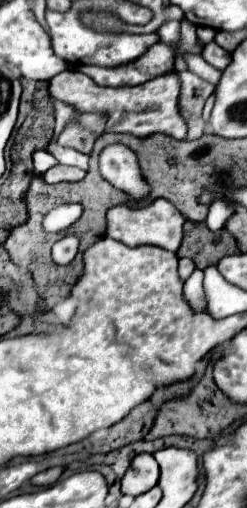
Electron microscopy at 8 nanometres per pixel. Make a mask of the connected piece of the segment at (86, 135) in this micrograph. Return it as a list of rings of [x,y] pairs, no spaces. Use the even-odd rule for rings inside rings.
[[[70,120],[70,122],[64,126],[62,136],[58,136],[56,142],[58,142],[60,146],[74,148],[74,150],[78,150],[78,152],[82,152],[82,154],[90,154],[90,152],[92,152],[92,146],[94,146],[94,142],[96,142],[96,136],[94,136],[90,130],[86,130],[84,126],[80,126],[78,122]]]

